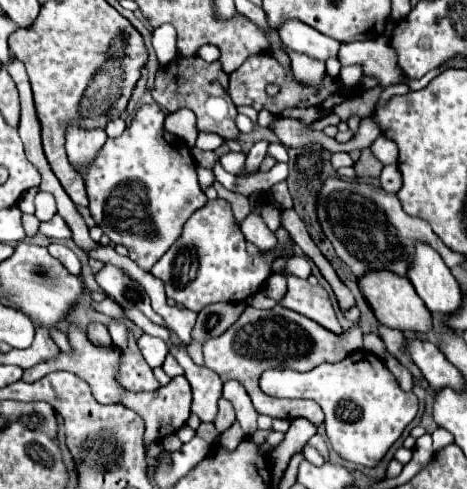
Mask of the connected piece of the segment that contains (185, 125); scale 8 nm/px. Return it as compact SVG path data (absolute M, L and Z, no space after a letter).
M179 110L175 114L167 114L165 130L173 136L183 138L189 146L195 146L197 128L195 128L195 114L191 110Z

